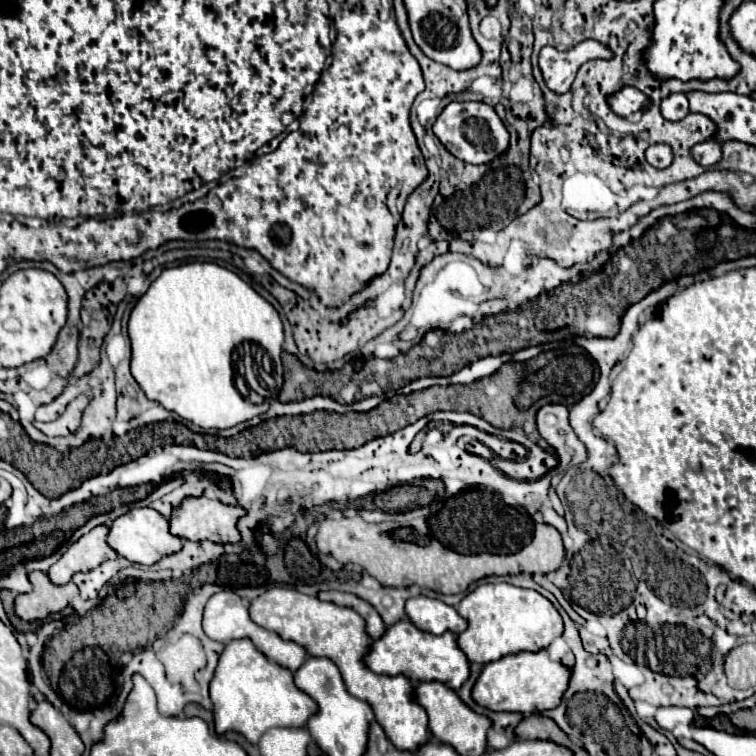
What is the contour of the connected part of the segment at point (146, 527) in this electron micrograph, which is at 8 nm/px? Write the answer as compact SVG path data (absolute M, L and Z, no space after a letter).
M133 508L127 514L119 516L109 530L107 542L119 556L127 558L133 564L143 564L143 566L151 566L159 562L163 556L181 550L181 540L169 532L169 522L153 508Z

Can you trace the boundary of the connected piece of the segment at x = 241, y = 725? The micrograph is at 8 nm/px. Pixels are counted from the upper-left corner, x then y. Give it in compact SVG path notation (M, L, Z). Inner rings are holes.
M249 638L233 640L225 646L209 692L215 714L215 732L239 732L251 744L257 744L261 734L271 728L303 728L307 720L319 712L317 702L295 686L293 672L265 658Z

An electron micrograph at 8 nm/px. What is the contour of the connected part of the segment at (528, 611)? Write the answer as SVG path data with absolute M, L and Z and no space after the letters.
M481 584L477 586L473 592L469 592L461 602L457 612L467 620L467 630L461 632L457 636L457 644L459 648L467 654L467 658L471 662L479 662L479 664L489 664L495 662L507 654L515 654L515 652L539 652L543 648L547 648L557 636L563 634L563 618L557 612L557 608L539 592L535 590L525 590L525 588L517 588L511 584Z

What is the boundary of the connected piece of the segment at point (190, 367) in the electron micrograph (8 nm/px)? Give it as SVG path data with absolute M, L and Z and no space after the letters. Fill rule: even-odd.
M191 262L177 268L167 268L149 286L149 290L139 298L129 318L129 338L133 348L131 374L143 388L149 400L163 404L167 410L179 414L181 418L201 426L211 428L231 428L239 422L261 416L269 410L273 398L253 398L251 394L241 394L235 386L233 376L233 350L243 344L259 344L275 360L275 368L281 372L281 352L283 352L283 324L277 310L259 296L247 282L243 282L235 272L221 268L211 262Z

